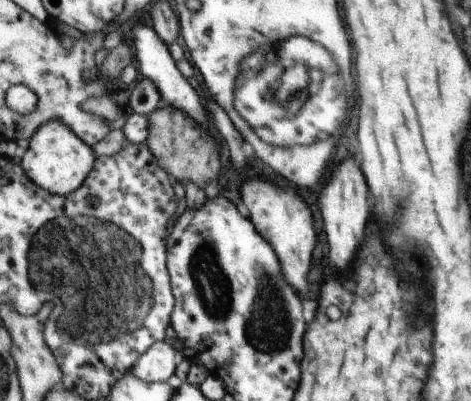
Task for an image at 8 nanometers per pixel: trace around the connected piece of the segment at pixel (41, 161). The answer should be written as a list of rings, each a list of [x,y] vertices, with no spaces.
[[[52,119],[34,133],[21,165],[36,184],[51,193],[64,196],[77,191],[85,183],[97,160],[93,145],[82,140],[64,121]]]

